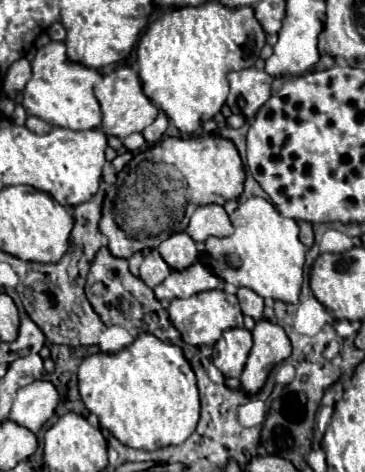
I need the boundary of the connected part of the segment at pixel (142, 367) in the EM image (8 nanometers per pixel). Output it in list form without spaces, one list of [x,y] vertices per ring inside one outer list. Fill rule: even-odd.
[[[140,333],[132,345],[118,353],[96,353],[86,357],[78,367],[78,390],[82,403],[98,417],[104,429],[108,429],[122,445],[142,451],[156,451],[160,447],[184,443],[194,433],[200,417],[198,387],[190,363],[180,347],[164,343],[152,333]]]

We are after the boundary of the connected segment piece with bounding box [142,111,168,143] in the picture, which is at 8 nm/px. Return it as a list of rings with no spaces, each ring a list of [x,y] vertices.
[[[160,111],[158,113],[158,117],[156,117],[156,121],[152,123],[152,125],[148,125],[144,131],[142,131],[142,135],[144,135],[144,139],[148,141],[148,143],[156,143],[156,141],[160,141],[162,137],[164,137],[164,131],[168,129],[168,117]]]

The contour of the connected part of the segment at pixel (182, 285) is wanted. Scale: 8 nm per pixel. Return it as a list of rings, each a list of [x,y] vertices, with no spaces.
[[[194,263],[184,271],[172,271],[160,285],[154,287],[154,297],[158,301],[172,301],[176,297],[192,297],[200,291],[218,289],[222,281],[204,265]]]

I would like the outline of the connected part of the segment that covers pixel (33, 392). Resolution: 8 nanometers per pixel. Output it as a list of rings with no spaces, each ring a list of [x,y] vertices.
[[[34,381],[16,393],[14,405],[10,409],[10,421],[24,425],[32,433],[38,433],[42,425],[54,415],[58,403],[60,395],[52,383]]]

